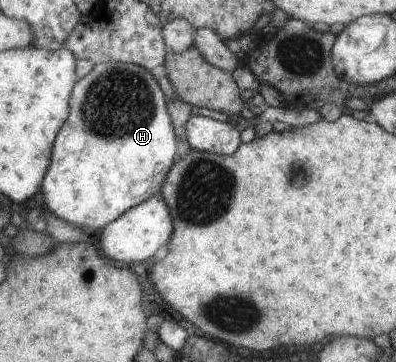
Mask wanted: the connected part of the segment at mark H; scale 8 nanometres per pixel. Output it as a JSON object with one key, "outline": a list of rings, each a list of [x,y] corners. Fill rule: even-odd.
{"outline":[[[103,62],[102,64],[96,64],[88,75],[85,75],[76,83],[71,96],[72,121],[70,121],[68,125],[63,125],[64,133],[60,133],[60,141],[55,141],[54,143],[51,167],[48,168],[45,174],[37,202],[46,210],[52,211],[52,213],[61,220],[92,233],[94,229],[103,229],[110,224],[111,221],[122,216],[128,209],[134,208],[135,205],[159,193],[164,181],[166,181],[166,177],[168,177],[174,166],[174,157],[176,157],[176,135],[174,135],[174,127],[172,127],[172,121],[170,121],[170,115],[168,115],[168,107],[166,107],[168,103],[162,101],[162,99],[166,99],[166,97],[164,97],[162,89],[160,89],[158,81],[150,75],[150,70],[146,71],[146,68],[142,66],[121,62]]]}

